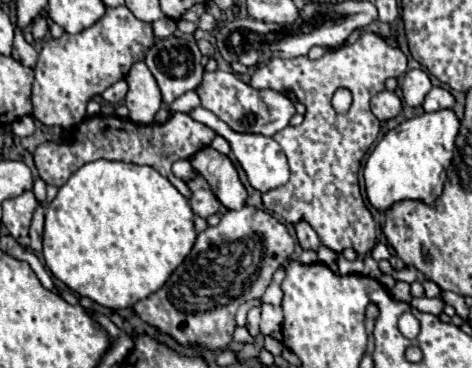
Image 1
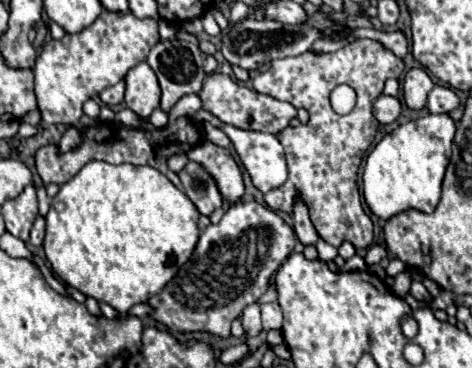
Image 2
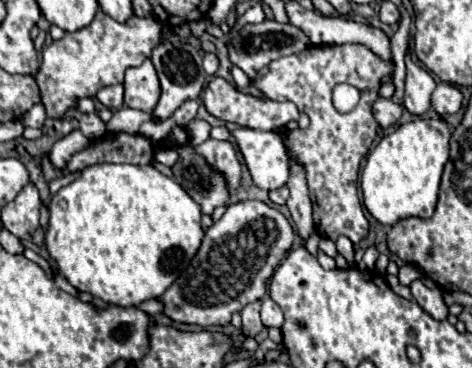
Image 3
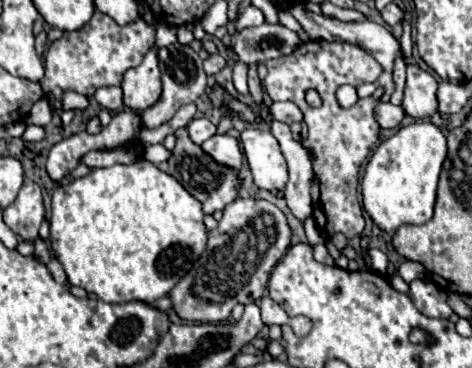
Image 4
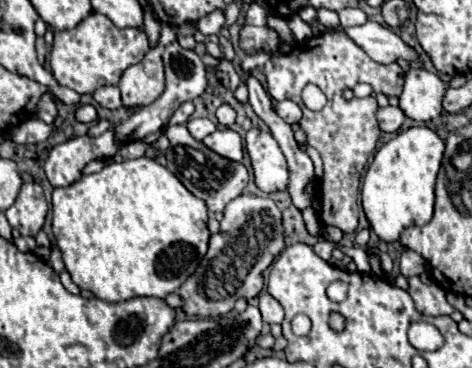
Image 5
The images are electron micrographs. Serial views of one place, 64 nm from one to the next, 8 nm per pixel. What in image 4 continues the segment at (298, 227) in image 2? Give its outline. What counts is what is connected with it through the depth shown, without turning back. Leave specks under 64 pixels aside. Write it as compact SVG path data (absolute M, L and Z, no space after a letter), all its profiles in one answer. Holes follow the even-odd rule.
M272 120L272 134L278 140L282 154L288 162L288 174L290 180L284 188L284 198L294 212L296 218L304 220L312 216L312 198L310 198L310 188L312 188L312 160L306 152L306 148L296 140L292 134L290 126L278 120Z

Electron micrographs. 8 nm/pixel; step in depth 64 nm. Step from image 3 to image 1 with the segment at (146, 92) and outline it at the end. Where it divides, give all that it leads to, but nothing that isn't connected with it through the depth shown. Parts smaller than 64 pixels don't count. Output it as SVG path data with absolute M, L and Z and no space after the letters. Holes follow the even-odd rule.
M136 62L128 76L128 94L126 94L126 108L128 108L128 118L134 124L152 124L156 112L162 106L162 96L160 88L156 84L156 78L148 70L144 62Z

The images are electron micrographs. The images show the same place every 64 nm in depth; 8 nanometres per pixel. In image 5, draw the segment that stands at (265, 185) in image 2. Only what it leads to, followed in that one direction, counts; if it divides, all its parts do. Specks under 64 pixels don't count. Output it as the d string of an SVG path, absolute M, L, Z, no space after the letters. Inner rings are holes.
M258 128L248 130L246 150L252 160L256 186L260 190L270 194L288 188L288 164L270 132L262 132Z

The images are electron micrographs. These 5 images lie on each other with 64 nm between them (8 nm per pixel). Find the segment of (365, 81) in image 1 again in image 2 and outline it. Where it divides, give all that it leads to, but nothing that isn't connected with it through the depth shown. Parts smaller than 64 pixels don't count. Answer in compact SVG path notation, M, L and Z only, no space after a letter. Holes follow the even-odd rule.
M368 38L354 40L330 54L304 52L294 58L272 60L270 68L254 78L254 90L286 100L296 108L306 108L310 120L306 126L284 128L278 134L278 140L286 150L290 176L280 188L266 194L266 206L292 212L292 200L300 194L310 208L310 218L320 238L332 246L350 240L356 250L368 248L372 244L374 228L372 220L362 210L356 176L362 156L372 146L380 126L372 116L372 102L382 94L384 82L388 78L400 78L402 72L404 62L380 42ZM338 84L348 84L358 94L356 108L348 116L336 114L330 106L330 92Z

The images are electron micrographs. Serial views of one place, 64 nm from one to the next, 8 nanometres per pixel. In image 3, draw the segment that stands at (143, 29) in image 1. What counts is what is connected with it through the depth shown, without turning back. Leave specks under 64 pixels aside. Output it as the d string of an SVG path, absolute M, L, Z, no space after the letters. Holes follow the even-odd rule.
M98 10L92 24L76 32L66 32L62 40L46 46L42 52L36 82L48 118L62 118L68 108L76 106L76 98L94 98L100 88L122 84L124 72L132 66L140 66L150 56L152 48L160 44L160 30L162 24L152 16L132 16L130 20L120 24Z

